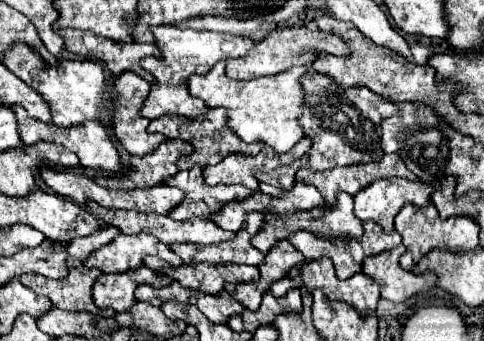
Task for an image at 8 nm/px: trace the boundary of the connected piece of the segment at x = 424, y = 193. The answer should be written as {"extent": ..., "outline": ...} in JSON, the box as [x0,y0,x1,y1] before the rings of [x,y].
{"extent":[354,179,434,233],"outline":[[[382,179],[374,181],[370,187],[358,191],[354,195],[354,215],[362,221],[374,221],[378,223],[386,233],[392,231],[392,221],[398,215],[402,205],[414,205],[418,209],[426,207],[430,203],[430,195],[434,193],[432,185],[426,185],[422,181],[408,181],[408,179]]]}

